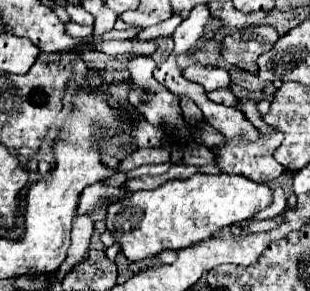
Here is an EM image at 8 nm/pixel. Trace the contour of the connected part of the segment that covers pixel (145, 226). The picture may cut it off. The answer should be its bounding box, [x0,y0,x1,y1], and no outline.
[106,174,272,262]

